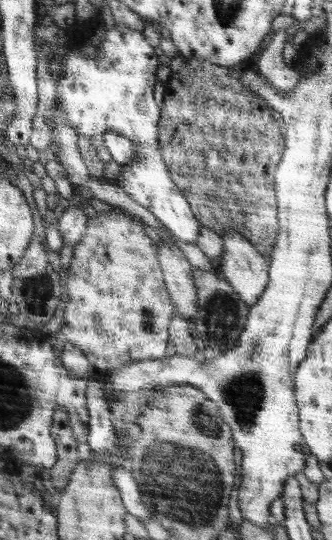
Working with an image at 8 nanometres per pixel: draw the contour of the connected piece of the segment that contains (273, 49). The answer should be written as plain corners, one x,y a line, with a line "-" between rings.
286,29
277,30
257,61
257,69
262,77
284,94
291,93
302,78
294,66
283,62
282,51
287,40
289,37

